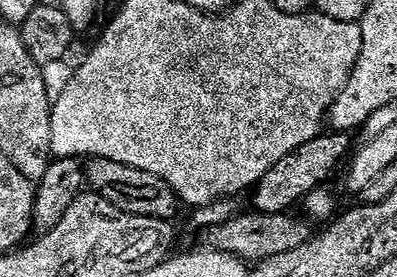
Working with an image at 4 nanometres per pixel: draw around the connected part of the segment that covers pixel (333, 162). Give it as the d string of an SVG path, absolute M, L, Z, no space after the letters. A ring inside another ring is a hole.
M323 133L308 145L302 145L300 149L288 153L288 157L284 157L271 171L264 173L257 187L253 188L253 210L260 215L285 215L293 212L297 203L299 206L313 191L325 188L329 184L326 182L337 173L338 166L347 162L351 154L350 138L346 133Z

